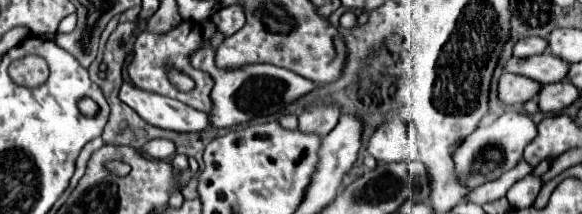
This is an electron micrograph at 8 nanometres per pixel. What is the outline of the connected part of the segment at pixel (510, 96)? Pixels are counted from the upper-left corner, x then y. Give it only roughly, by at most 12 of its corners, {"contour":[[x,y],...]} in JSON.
{"contour":[[502,74],[498,100],[524,104],[536,98],[540,84],[516,74]]}

